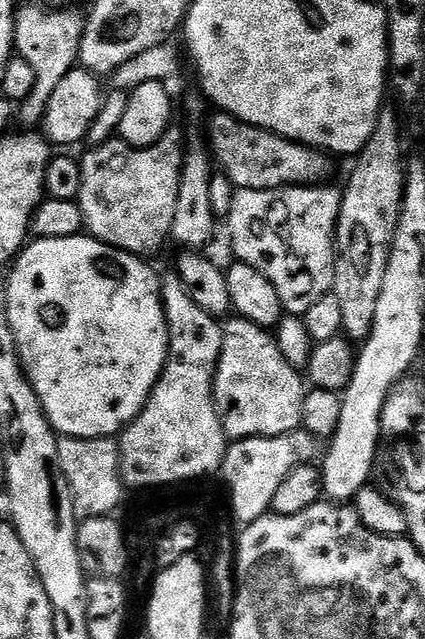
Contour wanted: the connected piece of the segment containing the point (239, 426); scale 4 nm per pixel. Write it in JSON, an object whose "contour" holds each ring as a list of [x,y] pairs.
{"contour":[[[233,319],[224,330],[221,362],[213,381],[213,400],[230,438],[281,437],[302,428],[307,392],[302,374],[279,351],[276,340],[255,323]]]}

